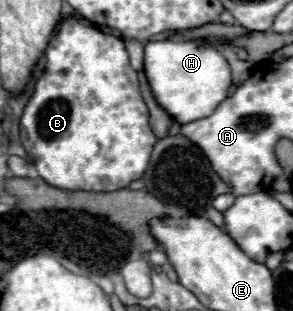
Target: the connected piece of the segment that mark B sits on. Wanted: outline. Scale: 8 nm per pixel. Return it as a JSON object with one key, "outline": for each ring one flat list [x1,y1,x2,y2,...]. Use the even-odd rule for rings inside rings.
{"outline":[[67,18,51,38,45,58,47,68,37,80,35,94,21,118,21,142,37,174,55,188,91,192,121,190,133,180,139,180,149,164,157,138,149,126,149,110,141,98,137,72,129,64,125,42,101,32,97,26,83,26,75,18]]}

